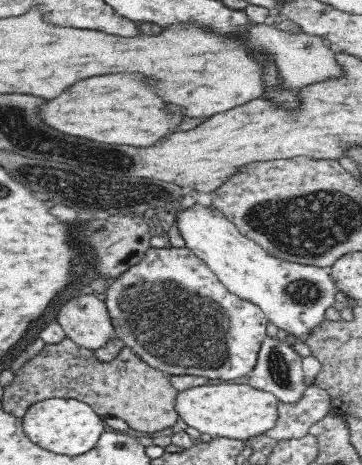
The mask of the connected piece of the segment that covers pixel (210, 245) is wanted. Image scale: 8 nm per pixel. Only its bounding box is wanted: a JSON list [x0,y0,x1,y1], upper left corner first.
[170,203,341,342]

